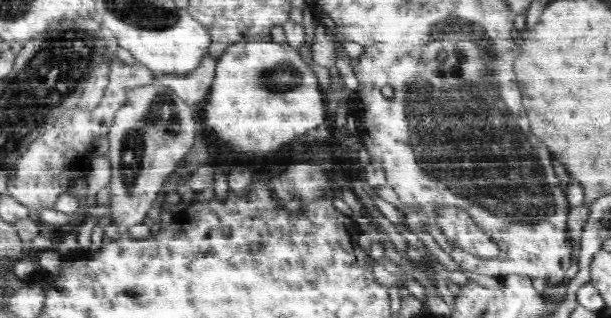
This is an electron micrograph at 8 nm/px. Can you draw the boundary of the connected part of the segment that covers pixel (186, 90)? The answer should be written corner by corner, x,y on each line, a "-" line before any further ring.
205,53
199,67
186,76
156,75
154,81
169,86
184,102
192,106
206,101
215,79
216,64
217,60

